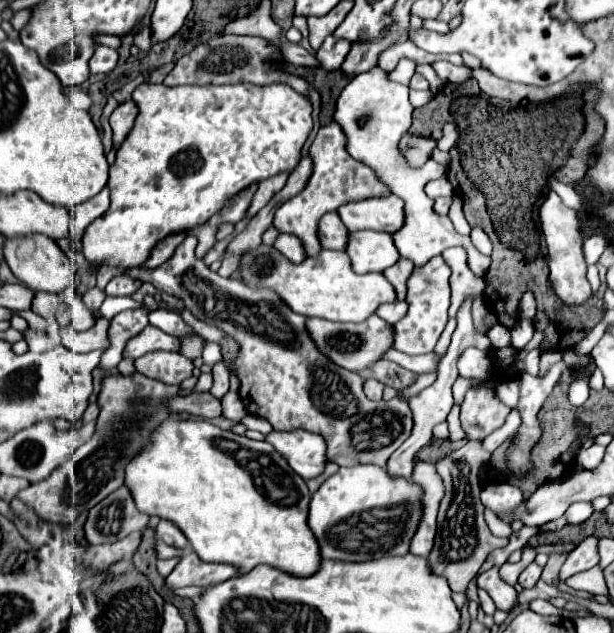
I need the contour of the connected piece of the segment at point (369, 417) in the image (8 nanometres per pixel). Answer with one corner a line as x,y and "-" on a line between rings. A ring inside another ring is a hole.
187,235
185,241
173,253
173,257
165,261
161,267
129,269
123,275
153,283
159,291
165,291
167,295
181,299
185,309
189,309
199,321
219,327
225,335
229,335
239,345
239,351
233,357
233,371
241,383
239,397
249,415
267,419
275,431
307,429
323,435
327,441
329,461
335,461
339,465
375,463
379,467
385,467
389,455
411,435
413,421
411,421
409,397
429,387
437,375
435,373
419,375
415,383
403,391
403,397
395,397
391,401
379,401
379,403
369,401
363,393
363,379
353,371
333,365
333,361
329,361
329,357
323,357
323,353
311,341
309,331
305,331
307,317
297,315
293,309
289,309
289,305
285,305
285,301
281,301
281,297
277,297
277,293
273,293
271,289
251,289
249,285
243,285
241,277
233,279
233,277
221,277
213,273
201,259
195,257
195,247
197,247
197,237

